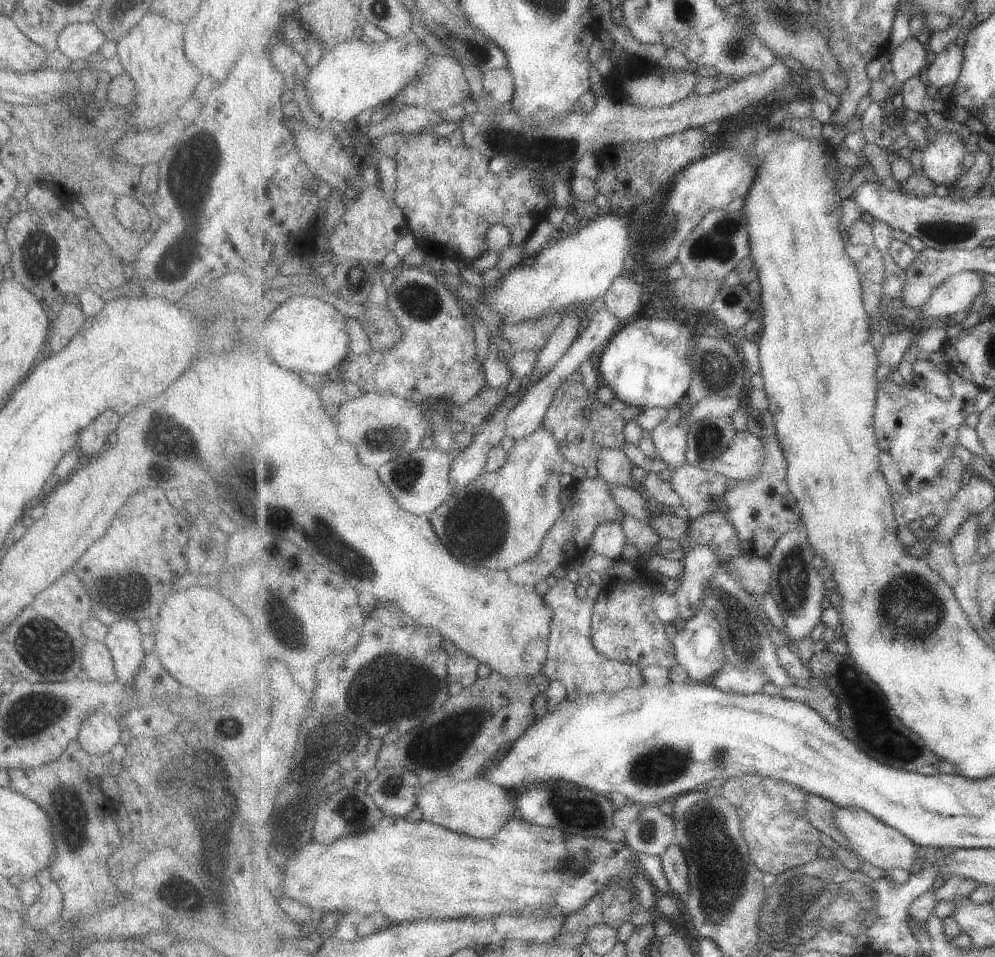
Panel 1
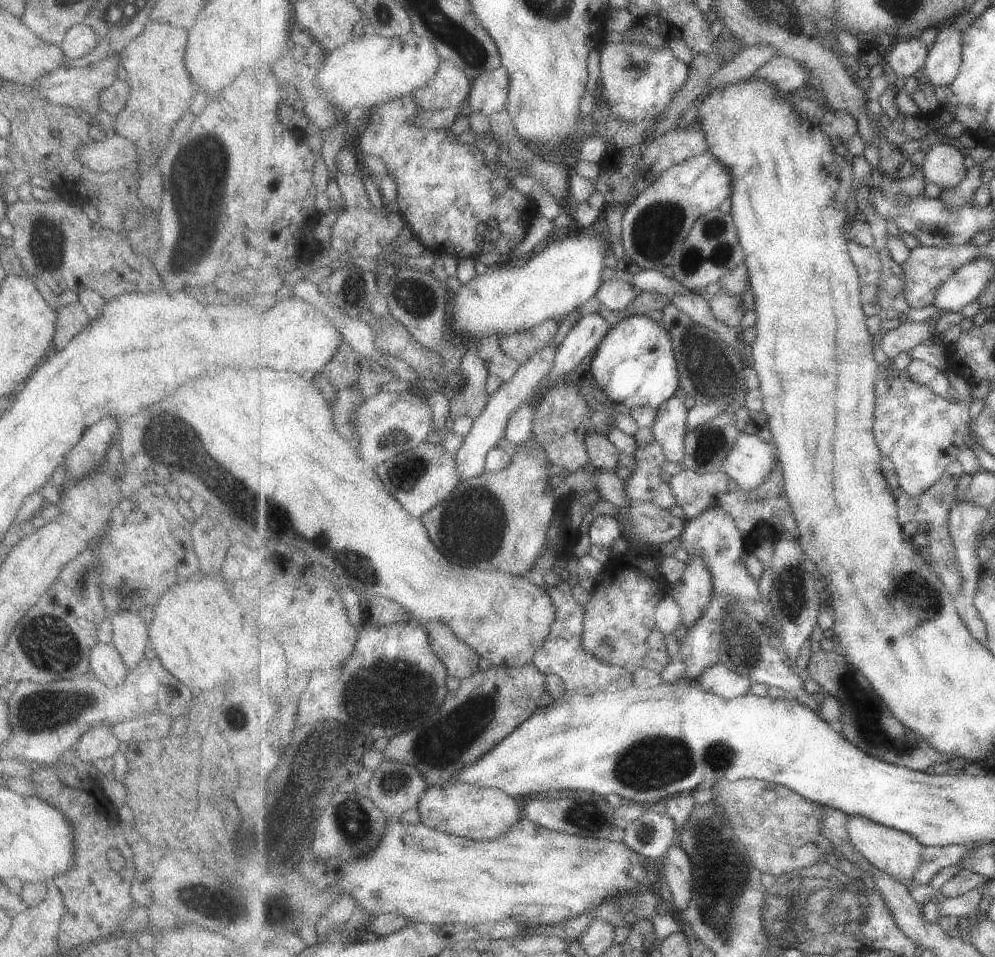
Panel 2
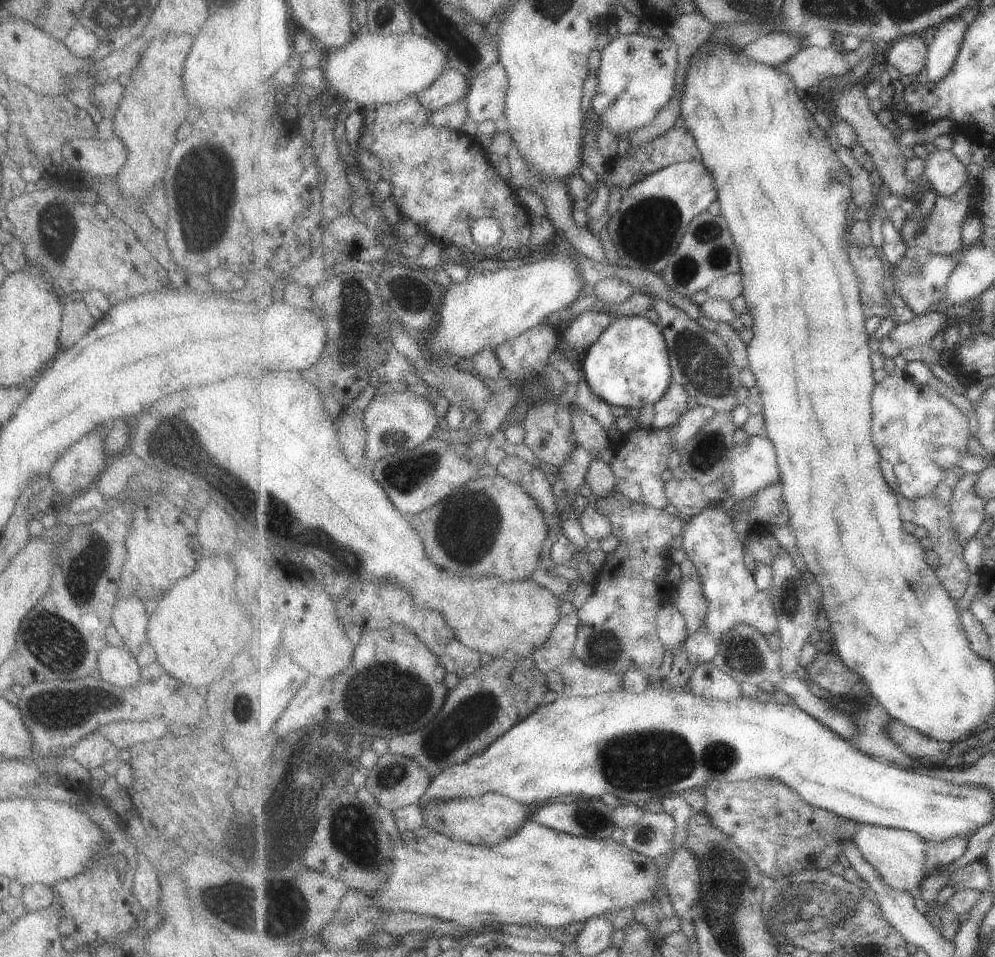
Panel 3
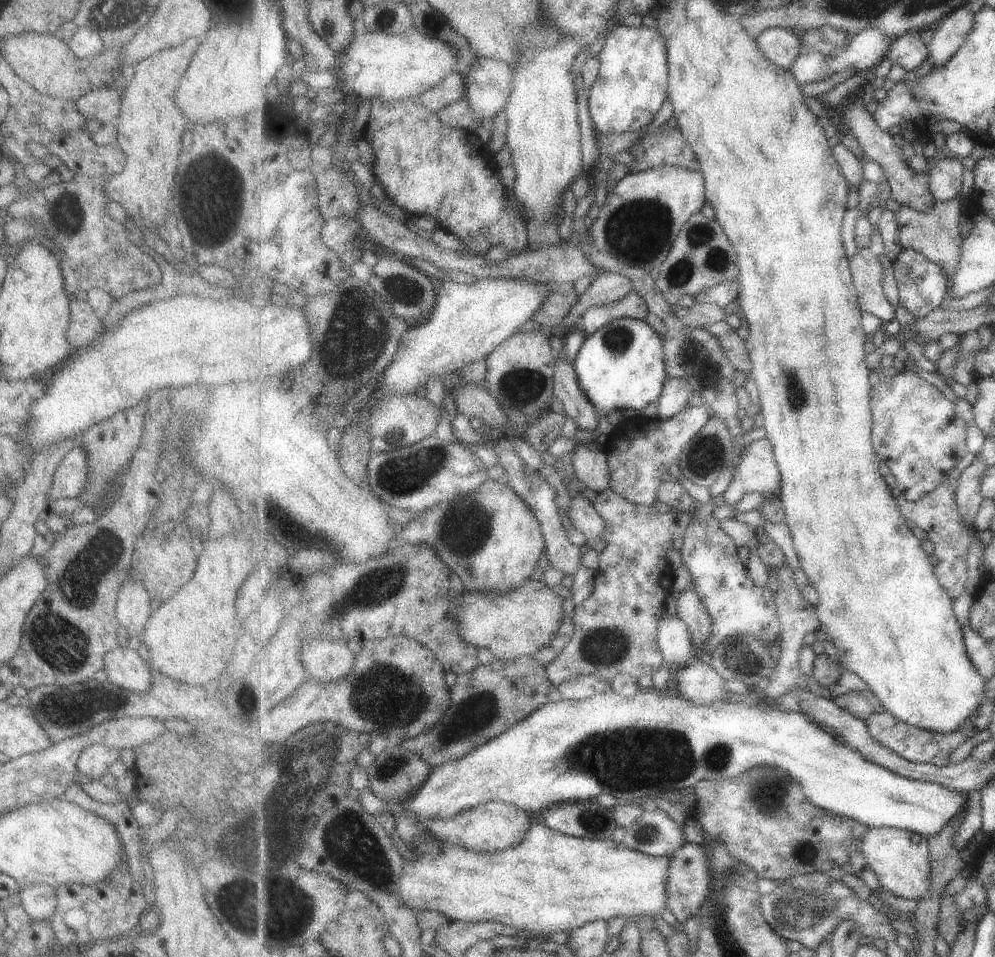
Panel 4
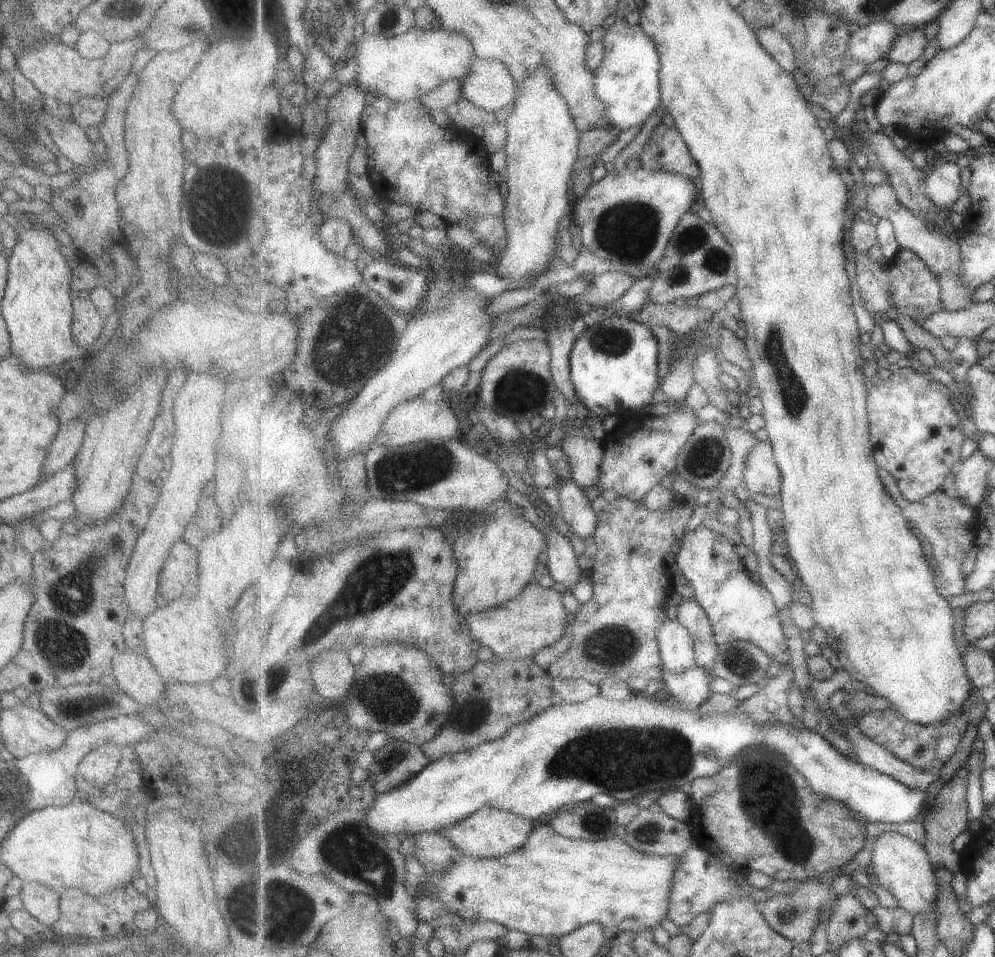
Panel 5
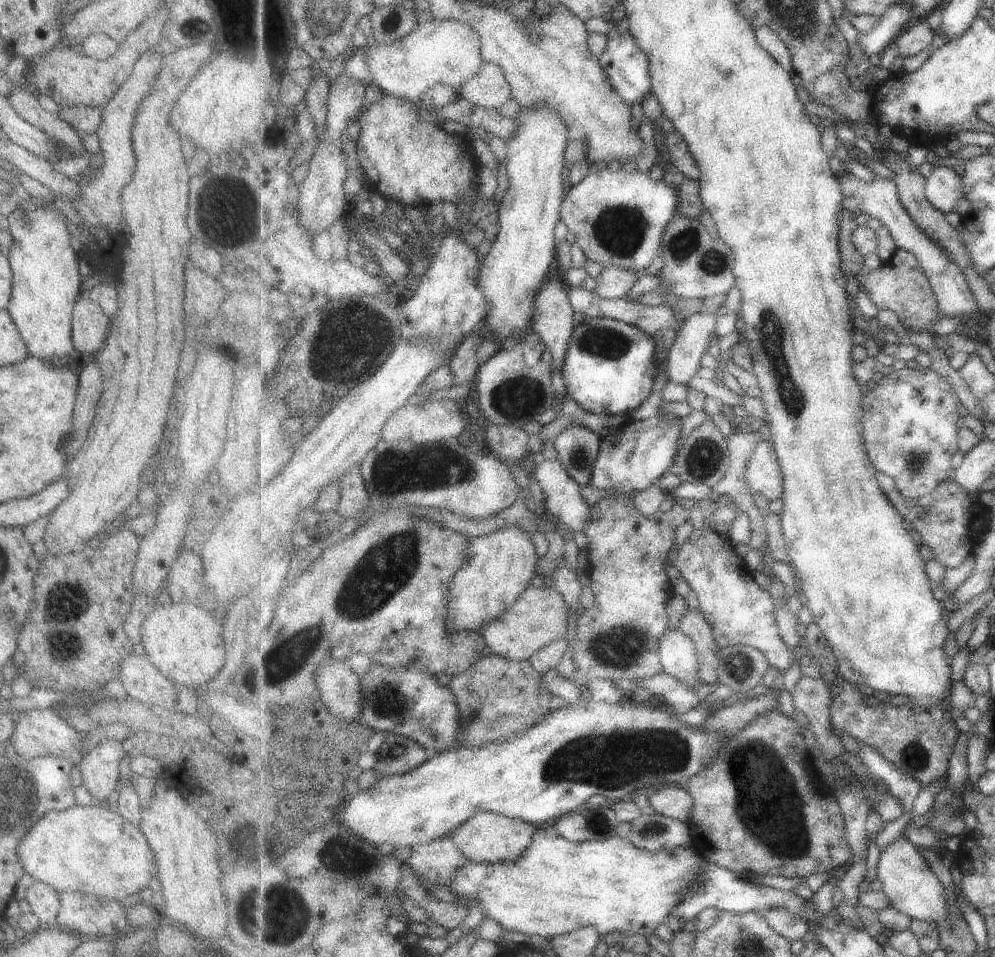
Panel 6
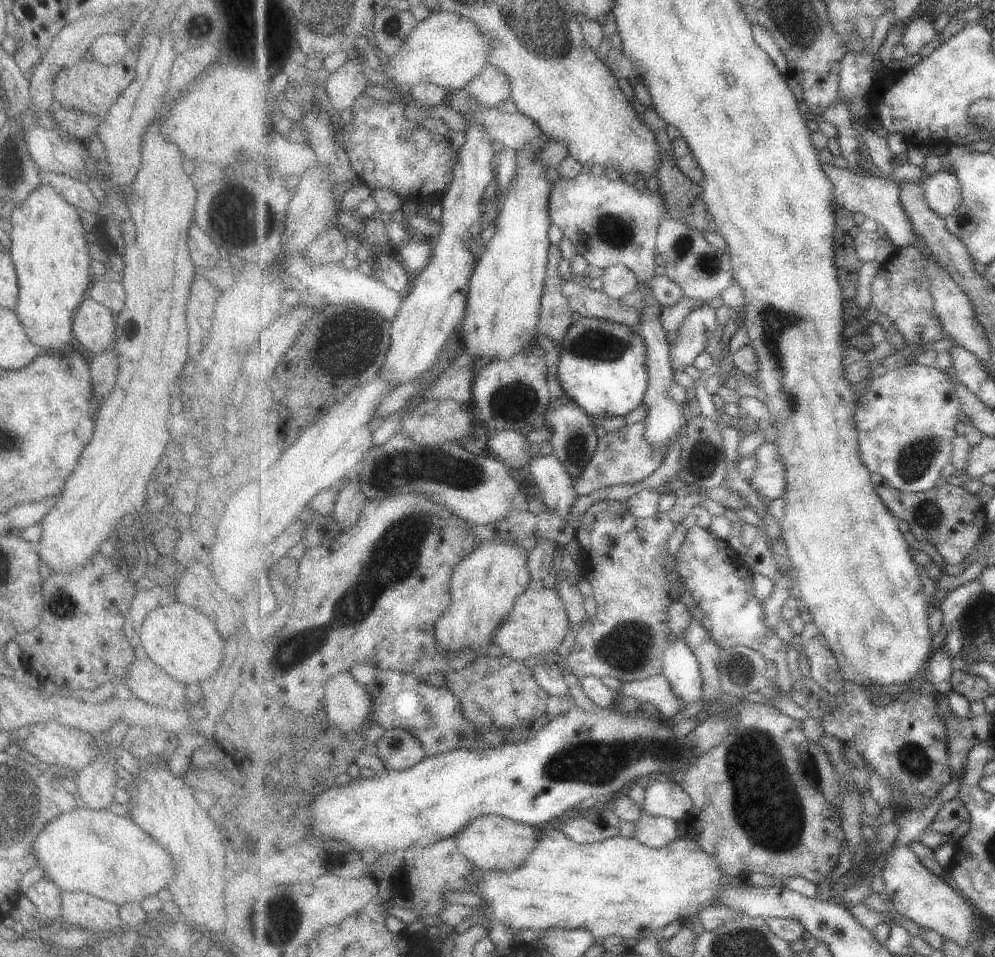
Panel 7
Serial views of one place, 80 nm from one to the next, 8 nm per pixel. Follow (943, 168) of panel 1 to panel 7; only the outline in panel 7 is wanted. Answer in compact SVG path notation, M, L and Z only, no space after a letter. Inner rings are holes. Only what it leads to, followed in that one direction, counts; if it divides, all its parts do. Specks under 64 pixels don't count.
M939 171L923 181L929 206L942 217L951 216L964 204L962 184L955 173Z

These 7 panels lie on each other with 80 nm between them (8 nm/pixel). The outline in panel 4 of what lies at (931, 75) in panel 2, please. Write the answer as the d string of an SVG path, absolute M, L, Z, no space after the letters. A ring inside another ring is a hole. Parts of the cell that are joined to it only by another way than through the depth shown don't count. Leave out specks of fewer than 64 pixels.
M959 6L933 27L934 34L928 44L932 69L951 60L963 43L967 42L975 23L976 14L965 6Z

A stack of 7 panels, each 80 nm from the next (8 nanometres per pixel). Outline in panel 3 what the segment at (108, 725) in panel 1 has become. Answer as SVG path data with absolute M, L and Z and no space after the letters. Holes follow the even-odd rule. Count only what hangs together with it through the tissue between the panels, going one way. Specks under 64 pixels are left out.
M95 732L81 737L71 748L71 758L85 770L103 766L117 757L118 748Z

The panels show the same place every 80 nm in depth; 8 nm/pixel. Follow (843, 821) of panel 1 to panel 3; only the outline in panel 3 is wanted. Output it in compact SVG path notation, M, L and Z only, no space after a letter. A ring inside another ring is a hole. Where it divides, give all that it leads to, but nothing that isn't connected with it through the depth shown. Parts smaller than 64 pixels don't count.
M862 823L853 842L859 847L864 857L879 871L884 881L895 887L895 890L909 893L915 886L922 886L922 882L926 878L929 841L920 834Z

